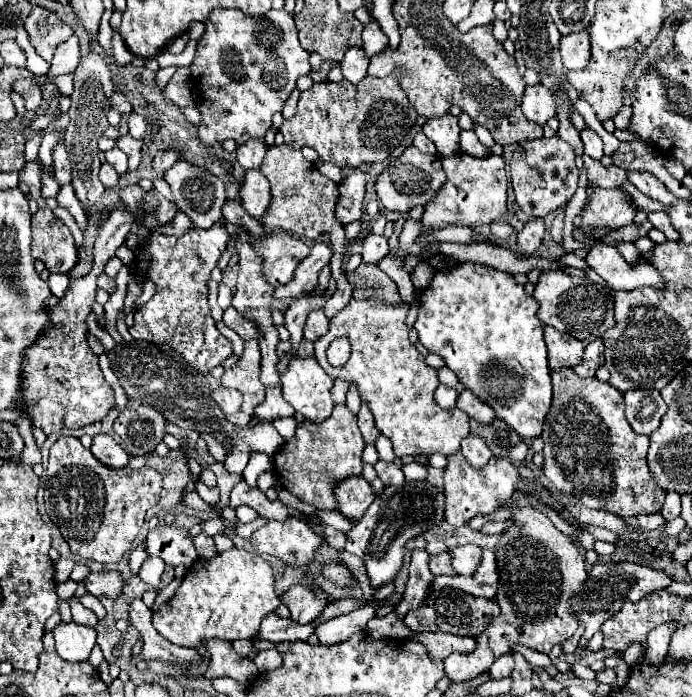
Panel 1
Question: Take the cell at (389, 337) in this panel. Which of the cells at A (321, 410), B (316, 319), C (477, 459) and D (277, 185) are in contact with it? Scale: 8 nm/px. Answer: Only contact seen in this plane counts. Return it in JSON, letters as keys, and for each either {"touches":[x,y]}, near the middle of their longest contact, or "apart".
{"A":{"touches":[323,369]},"B":{"touches":[324,334]},"C":{"touches":[461,440]},"D":{"touches":[341,308]}}

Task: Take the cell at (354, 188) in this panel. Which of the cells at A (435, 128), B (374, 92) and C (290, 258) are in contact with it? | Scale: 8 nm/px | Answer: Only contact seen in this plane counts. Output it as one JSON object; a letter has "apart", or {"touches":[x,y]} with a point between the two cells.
{"A":"apart","B":{"touches":[357,166]},"C":"apart"}

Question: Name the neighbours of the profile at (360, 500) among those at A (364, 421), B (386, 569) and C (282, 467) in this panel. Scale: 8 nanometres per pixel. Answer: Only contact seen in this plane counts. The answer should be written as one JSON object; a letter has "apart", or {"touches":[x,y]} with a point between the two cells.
{"A":"apart","B":{"touches":[367,508]},"C":{"touches":[336,485]}}

